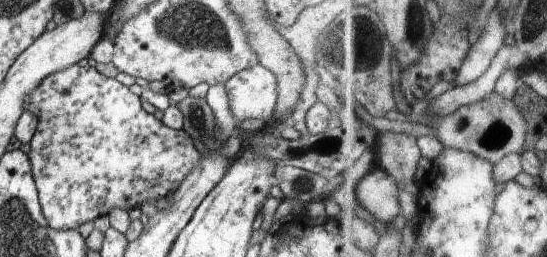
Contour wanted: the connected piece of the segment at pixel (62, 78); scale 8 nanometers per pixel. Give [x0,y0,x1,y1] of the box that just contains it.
[23,64,201,230]

